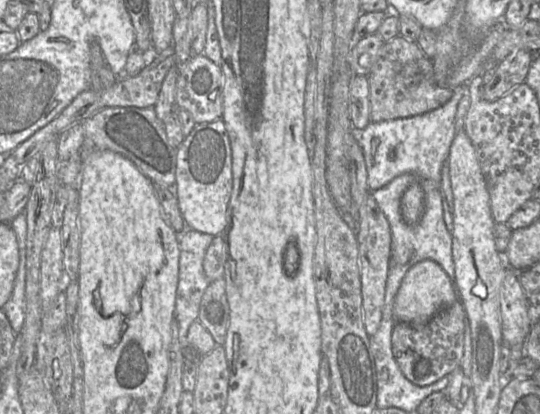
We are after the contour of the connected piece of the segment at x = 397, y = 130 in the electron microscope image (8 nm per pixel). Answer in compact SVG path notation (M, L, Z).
M467 84L457 86L453 88L453 95L450 100L432 111L407 118L380 122L370 121L362 131L357 132L357 142L362 149L366 163L367 184L370 192L382 188L395 177L404 173L414 173L433 181L437 185L440 184L442 166L448 159L450 147L456 134L455 117L458 104L467 92Z

